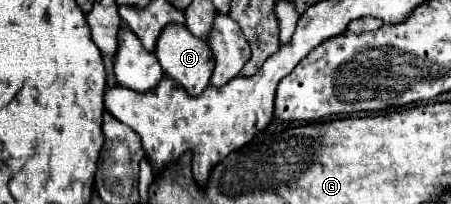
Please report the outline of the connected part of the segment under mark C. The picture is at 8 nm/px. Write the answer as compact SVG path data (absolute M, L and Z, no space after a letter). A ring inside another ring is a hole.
M169 26L169 30L165 30L165 34L157 40L155 56L159 58L165 76L179 82L189 96L199 96L209 86L211 72L215 66L211 48L205 40L193 36L185 26Z

